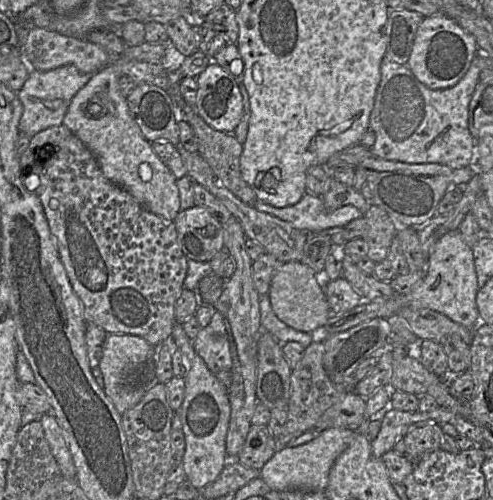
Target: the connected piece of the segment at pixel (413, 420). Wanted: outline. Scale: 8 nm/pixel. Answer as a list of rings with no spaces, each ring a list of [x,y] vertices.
[[[440,408],[429,412],[406,412],[392,409],[382,418],[380,431],[371,442],[372,454],[376,458],[381,458],[411,430],[427,425],[450,423],[456,415],[454,412]]]

